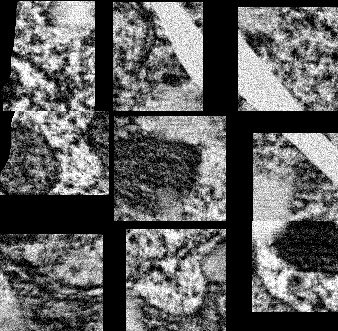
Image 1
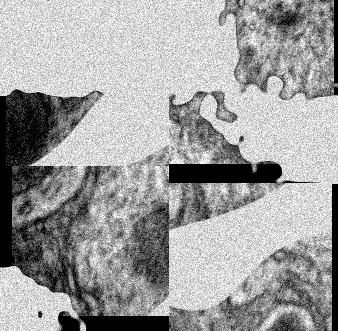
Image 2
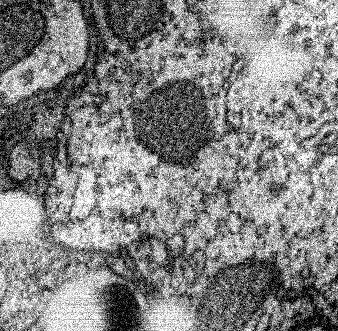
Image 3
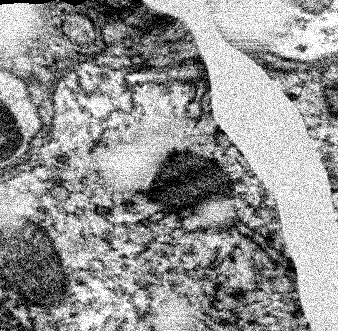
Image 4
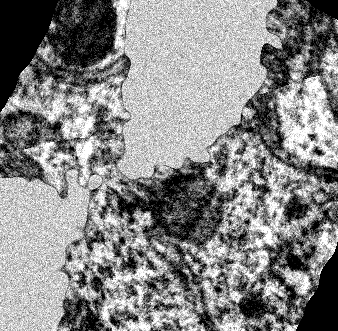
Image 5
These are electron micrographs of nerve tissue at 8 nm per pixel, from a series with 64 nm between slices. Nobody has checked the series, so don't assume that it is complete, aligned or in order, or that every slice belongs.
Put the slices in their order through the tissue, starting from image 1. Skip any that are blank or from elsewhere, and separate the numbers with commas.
1, 2, 3, 4, 5

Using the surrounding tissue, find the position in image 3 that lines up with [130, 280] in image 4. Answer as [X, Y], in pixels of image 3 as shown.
[267, 192]

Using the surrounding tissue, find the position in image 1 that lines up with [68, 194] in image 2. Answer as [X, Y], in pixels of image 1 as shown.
[5, 282]

